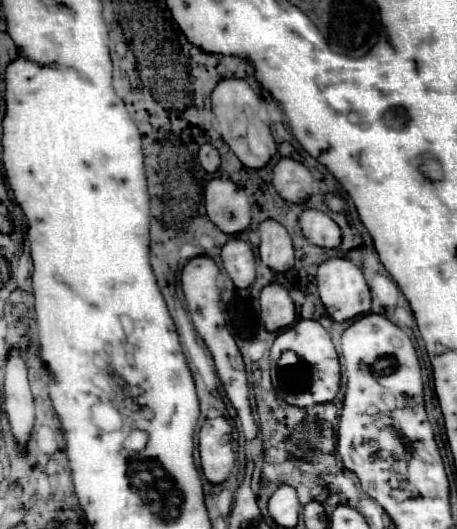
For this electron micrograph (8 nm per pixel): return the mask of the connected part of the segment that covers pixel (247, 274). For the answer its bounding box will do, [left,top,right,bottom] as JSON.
[221,238,255,288]

